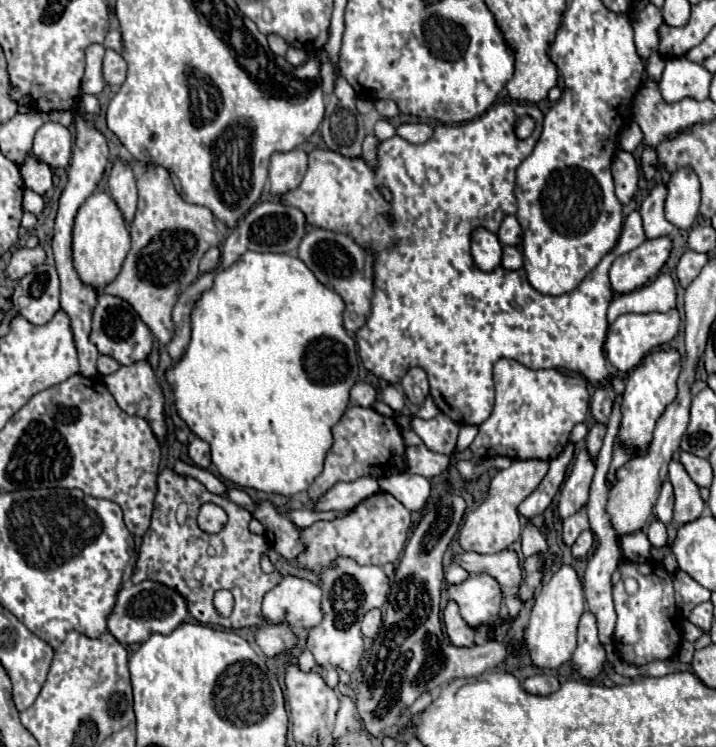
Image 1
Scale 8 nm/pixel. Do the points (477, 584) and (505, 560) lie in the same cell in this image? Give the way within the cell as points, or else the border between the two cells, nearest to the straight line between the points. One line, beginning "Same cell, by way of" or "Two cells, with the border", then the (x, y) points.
Two cells, with the border (471, 576), (473, 574), (488, 573), (488, 575), (498, 580), (503, 591), (500, 615), (504, 621)

